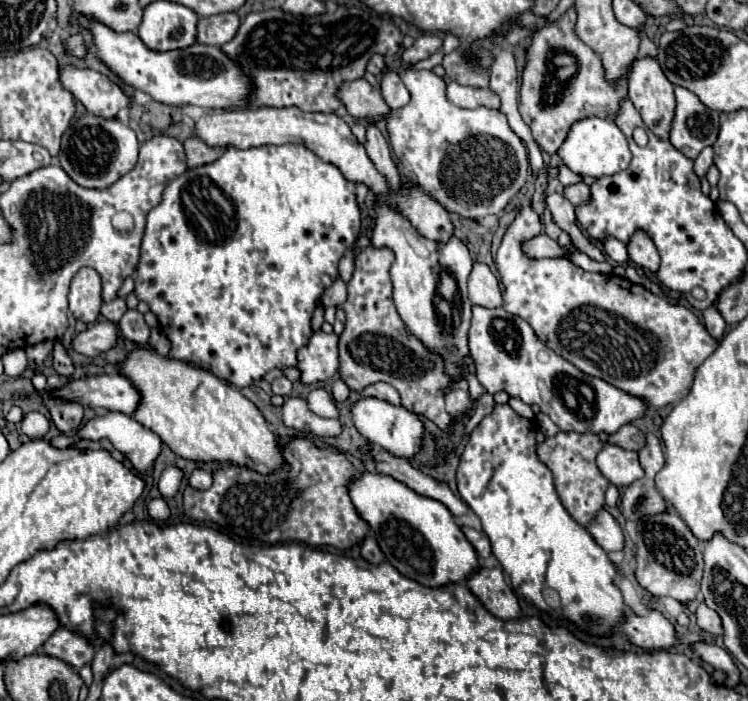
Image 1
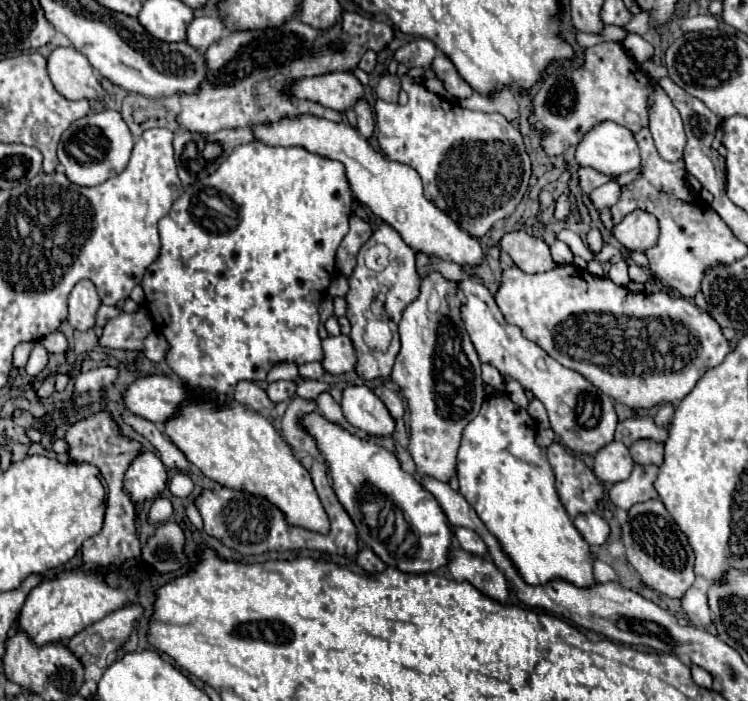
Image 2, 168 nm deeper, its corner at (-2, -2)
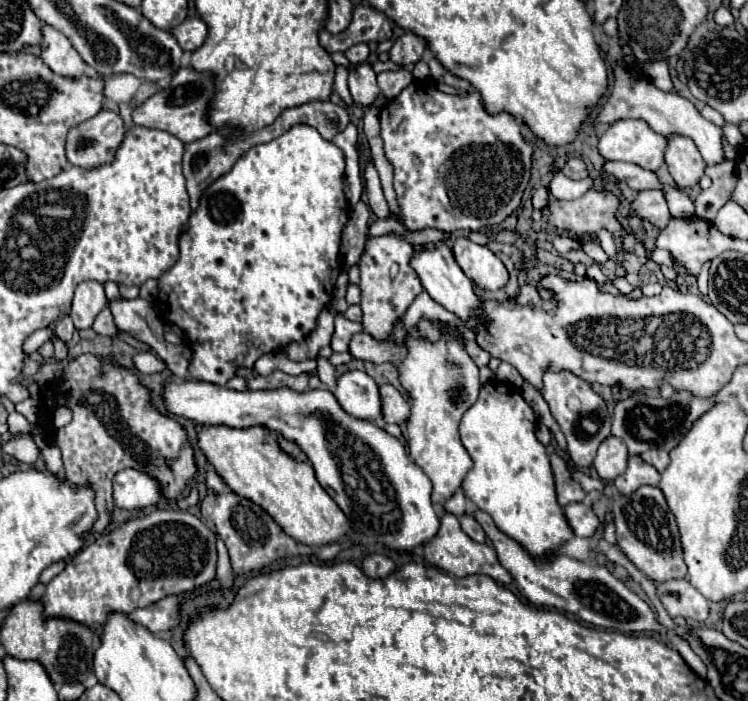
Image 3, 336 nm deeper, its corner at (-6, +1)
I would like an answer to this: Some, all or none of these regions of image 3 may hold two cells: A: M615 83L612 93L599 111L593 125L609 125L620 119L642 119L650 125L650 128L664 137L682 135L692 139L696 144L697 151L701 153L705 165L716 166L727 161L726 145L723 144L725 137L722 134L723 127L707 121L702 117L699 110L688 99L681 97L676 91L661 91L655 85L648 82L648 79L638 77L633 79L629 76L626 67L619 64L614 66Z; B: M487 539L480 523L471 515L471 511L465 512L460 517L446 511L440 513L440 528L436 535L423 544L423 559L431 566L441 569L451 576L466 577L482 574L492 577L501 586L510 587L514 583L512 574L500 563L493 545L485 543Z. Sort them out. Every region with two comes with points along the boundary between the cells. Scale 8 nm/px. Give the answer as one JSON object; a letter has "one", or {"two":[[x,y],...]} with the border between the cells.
{"A":"one","B":{"two":[[459,517],[460,527],[474,540],[484,542]]}}

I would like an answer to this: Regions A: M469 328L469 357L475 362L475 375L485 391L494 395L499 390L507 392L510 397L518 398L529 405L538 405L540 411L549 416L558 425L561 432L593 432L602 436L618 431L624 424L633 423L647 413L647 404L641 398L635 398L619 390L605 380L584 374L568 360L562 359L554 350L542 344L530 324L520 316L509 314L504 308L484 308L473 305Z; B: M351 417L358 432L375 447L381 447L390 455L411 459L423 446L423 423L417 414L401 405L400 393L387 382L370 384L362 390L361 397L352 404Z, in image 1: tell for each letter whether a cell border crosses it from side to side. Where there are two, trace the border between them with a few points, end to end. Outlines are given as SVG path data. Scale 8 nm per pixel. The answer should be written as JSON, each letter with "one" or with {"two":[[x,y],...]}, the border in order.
{"A":"one","B":{"two":[[361,397],[373,396],[384,399],[393,405],[401,405]]}}

